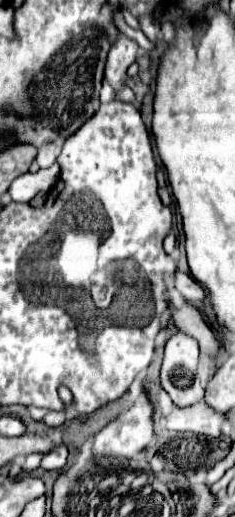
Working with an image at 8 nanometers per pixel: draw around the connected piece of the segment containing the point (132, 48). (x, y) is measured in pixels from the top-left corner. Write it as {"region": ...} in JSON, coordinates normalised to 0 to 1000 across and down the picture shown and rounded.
{"region":[[[506,64],[481,95],[464,95],[464,110],[447,122],[447,157],[481,172],[515,172],[515,164],[532,161],[540,130],[574,118],[583,99],[591,99],[591,87],[566,75]]]}

